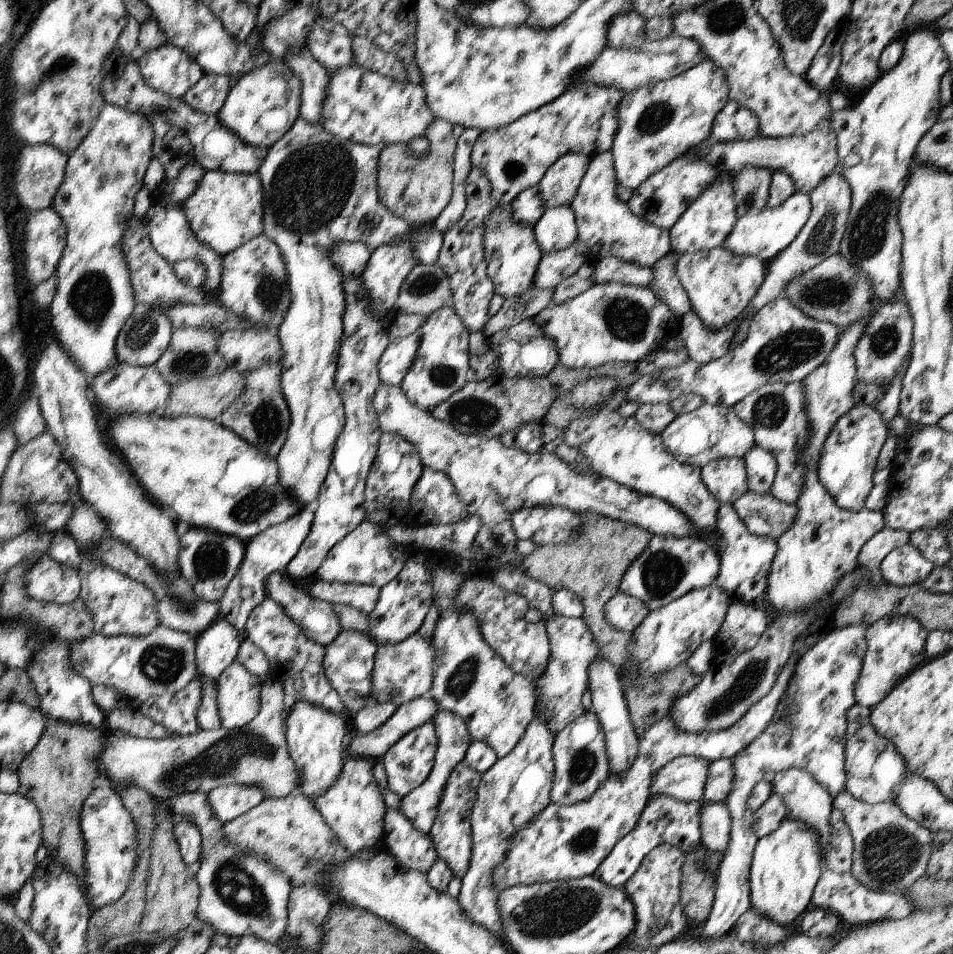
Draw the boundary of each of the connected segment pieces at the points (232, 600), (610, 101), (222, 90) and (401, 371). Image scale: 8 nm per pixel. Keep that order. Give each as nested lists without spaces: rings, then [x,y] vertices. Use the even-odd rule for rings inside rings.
[[[316,502],[309,504],[296,516],[292,516],[286,522],[271,526],[266,531],[260,532],[254,539],[249,540],[247,556],[243,560],[239,572],[231,580],[226,594],[218,602],[221,616],[226,617],[240,632],[246,631],[247,620],[250,618],[251,612],[267,598],[266,582],[272,572],[284,573],[288,563],[295,558],[295,554],[303,546],[304,540],[311,534],[312,524],[315,523],[316,508]]]
[[[581,82],[570,87],[556,100],[521,116],[508,126],[480,132],[472,148],[470,162],[472,168],[480,168],[490,182],[494,203],[497,206],[506,206],[512,203],[523,190],[537,186],[548,168],[564,154],[586,154],[590,158],[595,154],[610,151],[618,130],[618,107],[624,96],[626,92],[616,88],[606,88],[604,84]]]
[[[205,74],[194,87],[188,91],[184,100],[194,110],[208,115],[216,115],[222,110],[230,94],[229,75]]]
[[[416,331],[404,338],[390,341],[378,363],[378,374],[385,385],[400,385],[416,360],[420,348],[420,334]]]

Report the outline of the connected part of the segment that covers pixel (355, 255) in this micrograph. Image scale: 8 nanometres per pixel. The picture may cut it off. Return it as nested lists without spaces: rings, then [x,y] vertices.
[[[343,242],[332,247],[331,259],[343,276],[360,276],[370,260],[372,249],[363,242]]]

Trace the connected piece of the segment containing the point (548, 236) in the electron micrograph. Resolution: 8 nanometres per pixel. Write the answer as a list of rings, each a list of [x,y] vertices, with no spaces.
[[[571,206],[547,208],[536,221],[534,236],[543,254],[572,246],[578,238],[576,216]]]

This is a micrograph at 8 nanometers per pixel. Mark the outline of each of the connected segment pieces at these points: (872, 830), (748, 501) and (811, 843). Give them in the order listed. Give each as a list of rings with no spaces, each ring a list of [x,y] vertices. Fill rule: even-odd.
[[[842,790],[832,806],[844,816],[852,835],[852,876],[874,892],[905,893],[918,878],[927,873],[932,856],[932,831],[908,818],[893,802],[868,804]]]
[[[749,490],[733,507],[754,536],[768,536],[772,540],[780,538],[794,524],[798,514],[798,506],[780,502],[770,492],[754,494]]]
[[[786,817],[776,832],[758,839],[749,870],[750,906],[754,912],[788,927],[811,908],[811,898],[824,867],[818,838],[820,834],[804,822]]]

